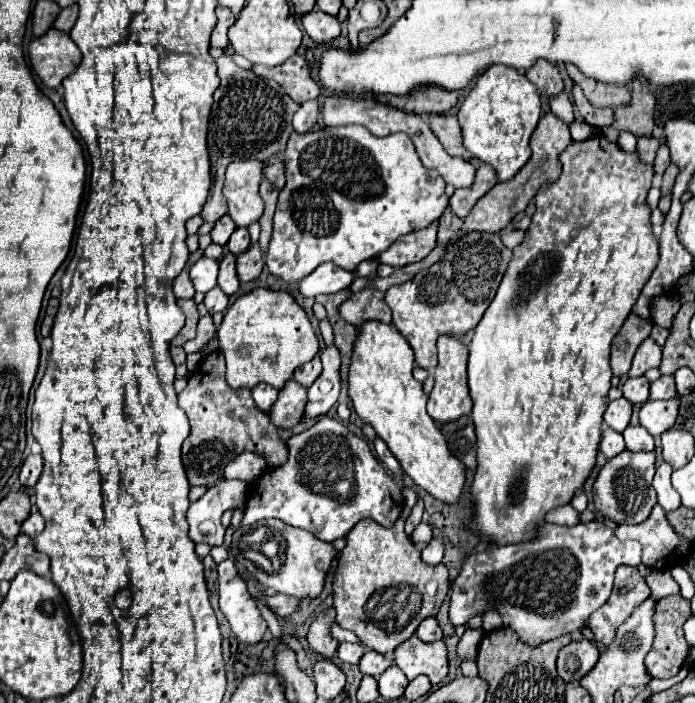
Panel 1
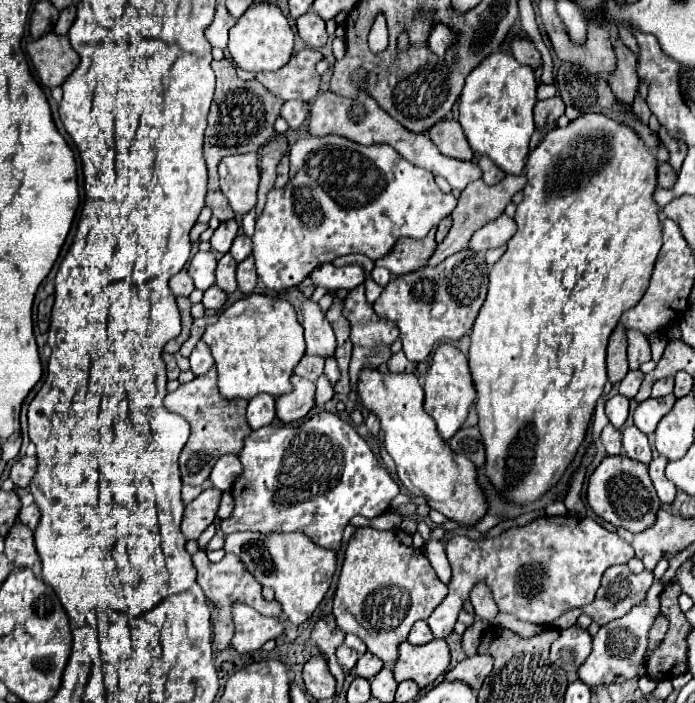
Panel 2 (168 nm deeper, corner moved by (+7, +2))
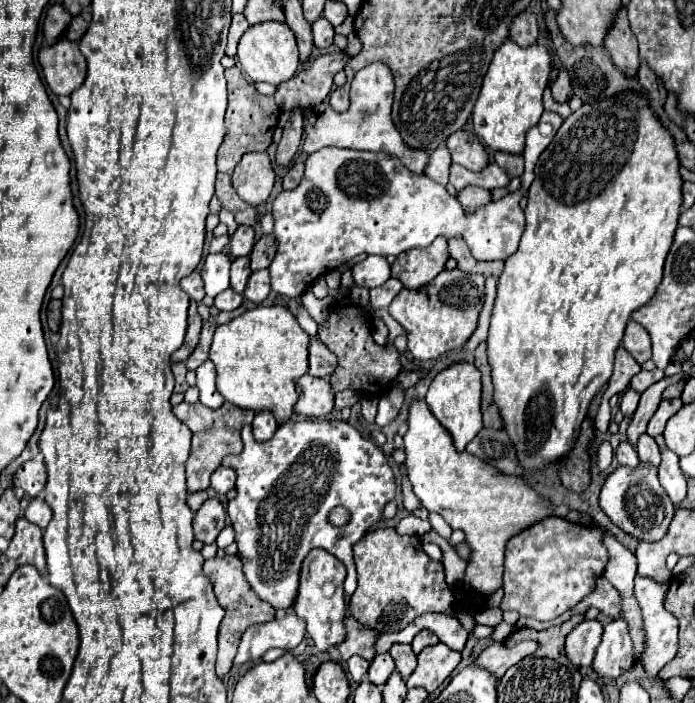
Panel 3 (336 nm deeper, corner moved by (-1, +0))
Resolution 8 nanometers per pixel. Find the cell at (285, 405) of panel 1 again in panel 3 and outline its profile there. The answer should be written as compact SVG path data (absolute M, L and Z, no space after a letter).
M304 374L296 382L296 390L298 402L294 412L304 418L324 418L334 408L334 392L328 378L314 378Z

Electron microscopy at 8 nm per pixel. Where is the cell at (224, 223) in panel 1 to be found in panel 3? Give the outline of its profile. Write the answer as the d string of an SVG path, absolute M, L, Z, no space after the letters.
M238 226L236 234L230 238L230 254L232 256L250 256L254 246L254 230L250 226Z

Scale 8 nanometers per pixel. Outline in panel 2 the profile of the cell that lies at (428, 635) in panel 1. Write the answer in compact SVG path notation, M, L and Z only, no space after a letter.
M414 622L412 630L410 630L410 636L408 636L408 642L412 642L412 644L426 644L432 638L434 636L432 636L430 626L426 622Z

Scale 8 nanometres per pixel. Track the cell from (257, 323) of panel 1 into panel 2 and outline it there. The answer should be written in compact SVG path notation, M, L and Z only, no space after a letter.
M250 294L232 306L228 306L220 316L218 322L208 326L204 332L204 342L210 346L218 368L218 388L224 398L246 398L250 400L258 392L266 392L270 396L280 396L292 390L290 376L294 366L304 356L304 328L298 322L296 308L282 298L272 298L264 294Z

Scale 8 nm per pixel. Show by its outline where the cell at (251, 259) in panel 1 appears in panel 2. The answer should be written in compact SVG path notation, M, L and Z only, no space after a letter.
M248 256L246 260L242 260L236 268L236 276L238 276L238 288L244 292L244 294L252 294L254 286L256 286L256 280L258 280L258 274L254 270L254 258Z

